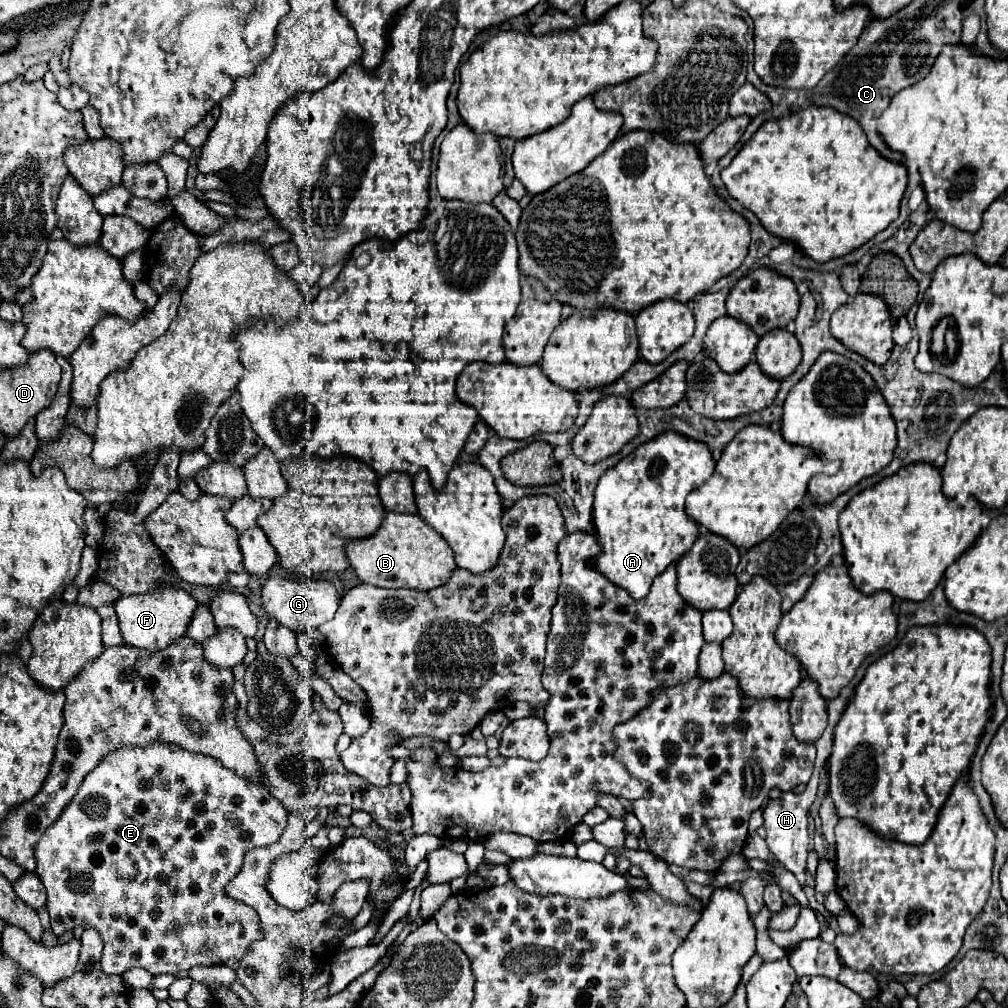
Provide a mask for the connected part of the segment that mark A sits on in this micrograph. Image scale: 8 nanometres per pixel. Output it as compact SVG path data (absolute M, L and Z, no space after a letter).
M675 430L657 434L653 440L637 446L633 454L619 460L611 470L607 470L595 488L593 524L601 544L601 558L597 558L597 570L605 574L613 584L629 590L633 598L643 598L649 594L651 582L659 576L671 562L677 562L689 546L693 546L699 536L699 524L687 514L685 498L691 490L701 486L715 472L715 460L705 442L685 438Z

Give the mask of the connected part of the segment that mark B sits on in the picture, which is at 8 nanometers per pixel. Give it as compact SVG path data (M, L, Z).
M387 512L371 538L347 540L345 554L361 582L383 588L431 590L445 584L455 568L453 550L419 514Z

